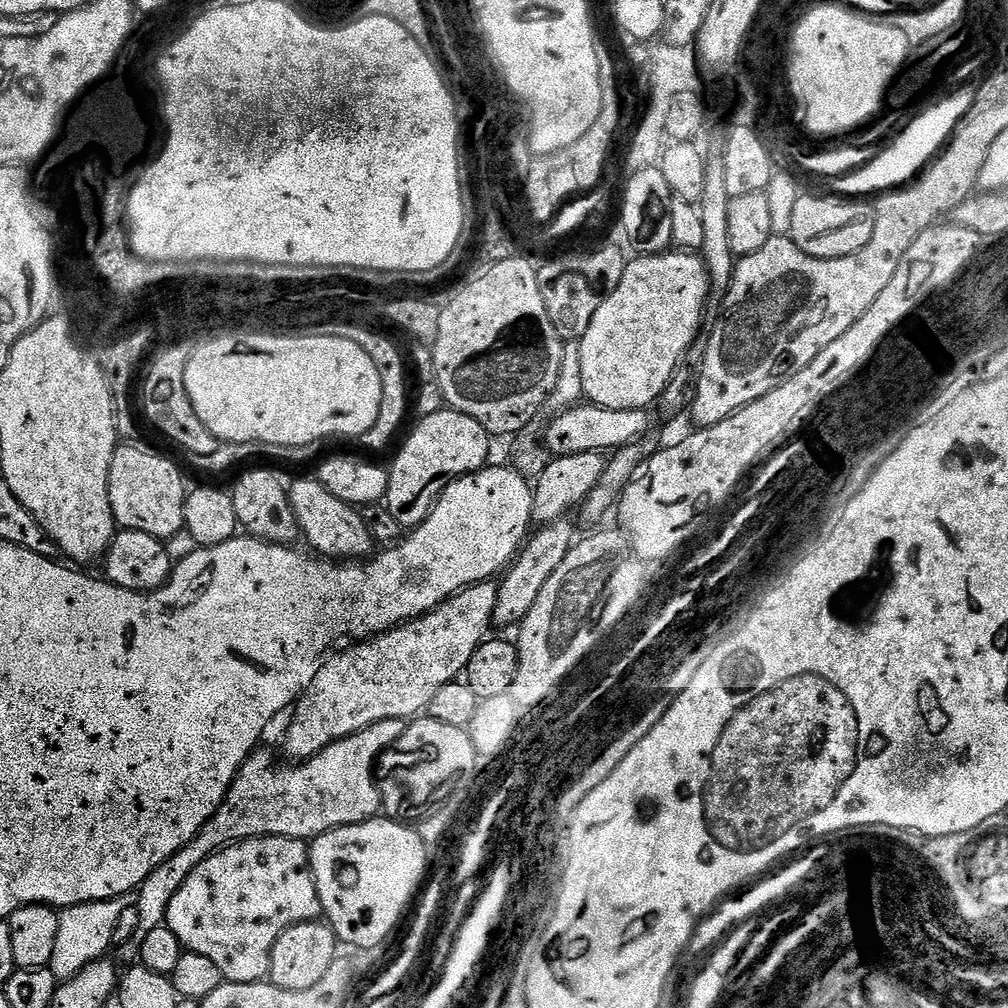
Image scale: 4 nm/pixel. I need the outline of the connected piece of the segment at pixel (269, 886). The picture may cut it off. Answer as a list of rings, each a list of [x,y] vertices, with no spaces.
[[[255,836],[252,840],[238,840],[234,844],[221,848],[219,852],[212,856],[208,856],[197,868],[191,869],[187,874],[188,877],[184,876],[180,880],[182,890],[178,890],[178,894],[174,894],[174,898],[170,901],[166,927],[176,935],[181,949],[194,954],[203,954],[205,958],[210,958],[210,962],[214,962],[214,966],[218,966],[218,970],[224,976],[225,981],[230,984],[259,984],[267,981],[270,954],[274,942],[278,942],[278,938],[290,926],[310,922],[311,920],[319,920],[322,916],[322,902],[318,898],[318,890],[312,877],[310,848],[302,840],[282,838],[281,836]]]

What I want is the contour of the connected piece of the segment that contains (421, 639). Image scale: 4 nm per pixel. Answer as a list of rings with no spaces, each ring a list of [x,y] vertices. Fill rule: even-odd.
[[[495,579],[483,580],[482,582],[478,582],[477,584],[472,584],[471,586],[469,586],[469,588],[463,588],[461,592],[455,592],[451,596],[451,598],[449,598],[446,602],[442,602],[441,604],[439,604],[439,606],[435,608],[434,610],[430,610],[429,612],[427,612],[425,616],[420,616],[416,620],[407,620],[406,623],[399,624],[399,626],[397,626],[396,628],[392,628],[388,632],[381,632],[380,635],[371,637],[367,640],[361,640],[359,642],[349,643],[347,646],[344,646],[344,647],[349,646],[349,648],[344,648],[341,650],[341,652],[333,651],[331,655],[329,655],[327,659],[325,659],[323,663],[321,663],[320,669],[318,670],[318,674],[314,674],[314,682],[310,682],[310,686],[308,687],[308,689],[304,691],[302,695],[300,695],[299,700],[296,701],[294,707],[291,709],[290,717],[292,716],[292,721],[289,722],[288,729],[286,729],[284,732],[284,752],[286,755],[289,756],[290,758],[289,761],[292,761],[292,762],[306,761],[310,759],[311,756],[317,756],[317,754],[319,754],[320,751],[323,750],[323,748],[325,748],[326,746],[330,746],[331,744],[333,744],[334,742],[338,742],[339,740],[345,740],[346,737],[353,736],[354,734],[358,734],[362,730],[366,730],[370,726],[374,726],[375,724],[377,724],[378,722],[382,722],[383,720],[407,721],[409,718],[419,717],[421,713],[423,713],[425,710],[428,709],[428,707],[430,706],[430,702],[434,698],[434,694],[438,694],[438,690],[442,690],[442,686],[446,686],[447,684],[459,681],[461,677],[463,677],[465,673],[467,673],[468,663],[470,662],[470,658],[474,658],[474,654],[478,650],[478,646],[480,644],[483,644],[485,640],[489,639],[491,632],[488,632],[488,631],[490,631],[491,628],[494,628],[494,613],[496,611],[496,595],[498,594],[499,589],[500,589],[500,585],[499,583],[497,583]]]

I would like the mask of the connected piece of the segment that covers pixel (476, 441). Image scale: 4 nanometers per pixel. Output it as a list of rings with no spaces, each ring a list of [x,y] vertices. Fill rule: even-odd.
[[[455,410],[430,414],[408,436],[400,448],[396,461],[390,464],[386,512],[389,512],[404,530],[416,528],[432,513],[436,499],[444,487],[489,463],[488,451],[493,441],[488,432],[472,416]]]

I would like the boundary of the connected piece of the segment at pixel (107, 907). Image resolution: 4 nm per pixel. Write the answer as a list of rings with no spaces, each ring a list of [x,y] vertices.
[[[131,895],[119,896],[113,900],[93,900],[91,904],[75,904],[60,912],[58,922],[58,938],[54,941],[51,969],[57,981],[63,982],[74,978],[74,974],[82,971],[86,965],[94,963],[105,955],[107,948],[113,947],[112,935],[114,926],[118,926],[118,918],[122,910],[132,908]]]

